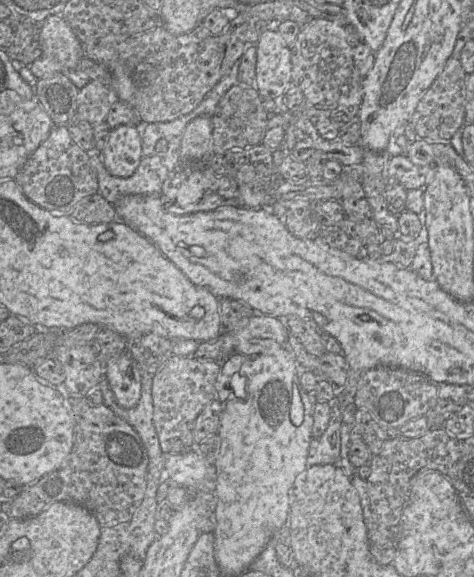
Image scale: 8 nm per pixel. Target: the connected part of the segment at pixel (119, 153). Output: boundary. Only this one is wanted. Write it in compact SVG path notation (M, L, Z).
M120 125L112 129L102 152L102 161L111 175L132 176L142 157L141 129L135 125Z

